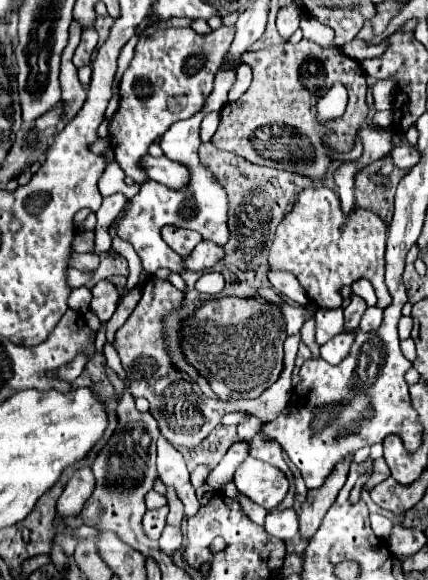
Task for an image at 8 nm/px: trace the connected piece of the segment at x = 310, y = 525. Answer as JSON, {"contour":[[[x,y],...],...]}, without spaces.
{"contour":[[[347,463],[339,465],[323,487],[311,489],[307,493],[307,499],[299,509],[299,535],[301,535],[301,539],[309,541],[315,535],[315,531],[319,529],[325,513],[335,503],[337,493],[347,479],[347,471],[349,471]]]}

